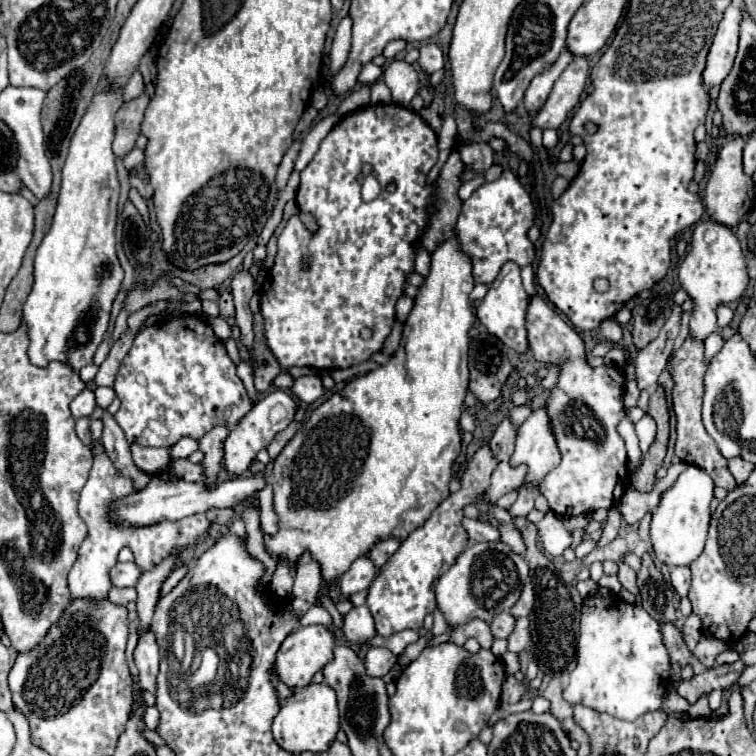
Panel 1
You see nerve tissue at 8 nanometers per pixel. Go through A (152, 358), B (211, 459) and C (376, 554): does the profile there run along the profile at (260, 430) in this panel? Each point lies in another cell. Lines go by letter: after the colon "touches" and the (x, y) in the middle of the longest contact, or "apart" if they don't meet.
A: touches (247, 413)
B: touches (223, 447)
C: apart

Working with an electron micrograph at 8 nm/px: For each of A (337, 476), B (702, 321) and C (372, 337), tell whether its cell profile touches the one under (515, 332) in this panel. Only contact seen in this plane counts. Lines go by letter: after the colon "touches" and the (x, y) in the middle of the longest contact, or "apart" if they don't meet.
A: touches (475, 316)
B: apart
C: apart

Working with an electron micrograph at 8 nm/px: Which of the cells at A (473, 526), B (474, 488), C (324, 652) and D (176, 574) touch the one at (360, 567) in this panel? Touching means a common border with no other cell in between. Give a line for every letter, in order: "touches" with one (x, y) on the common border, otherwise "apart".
A: apart
B: touches (373, 579)
C: apart
D: apart

